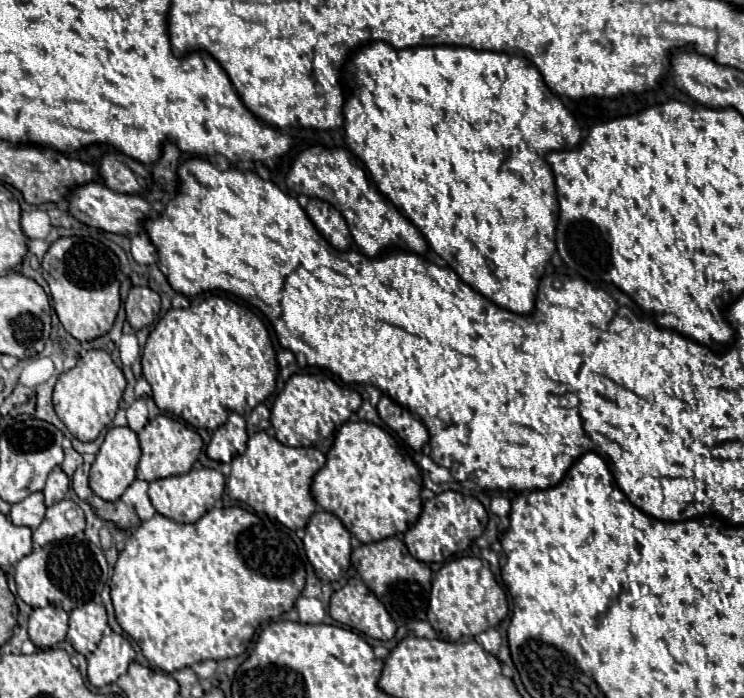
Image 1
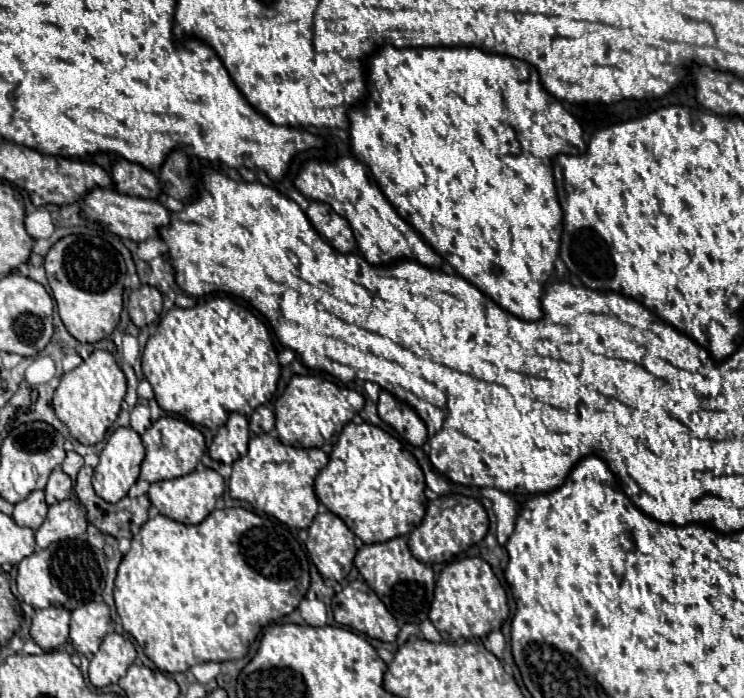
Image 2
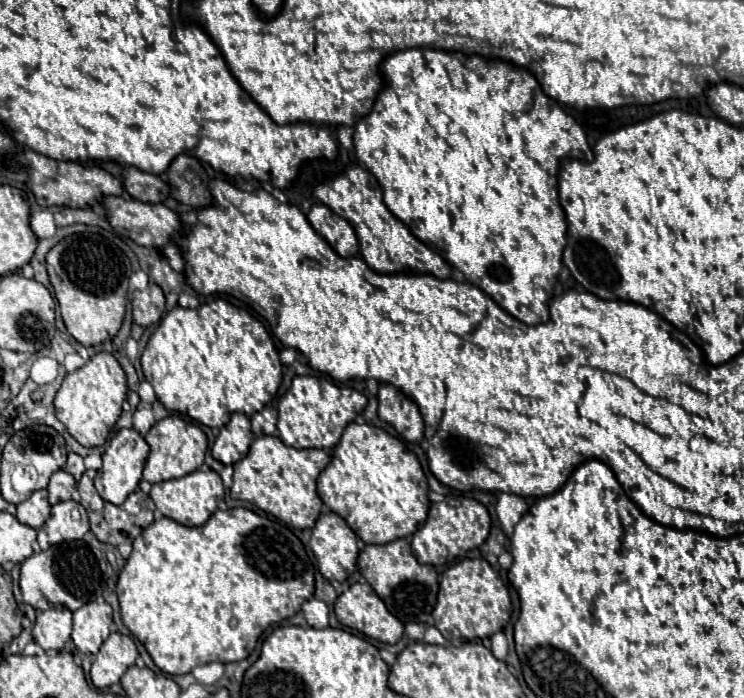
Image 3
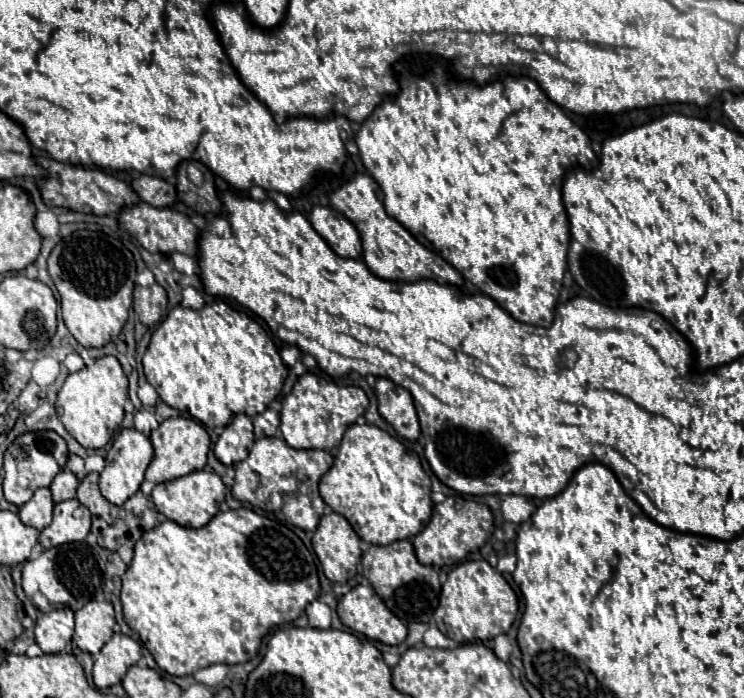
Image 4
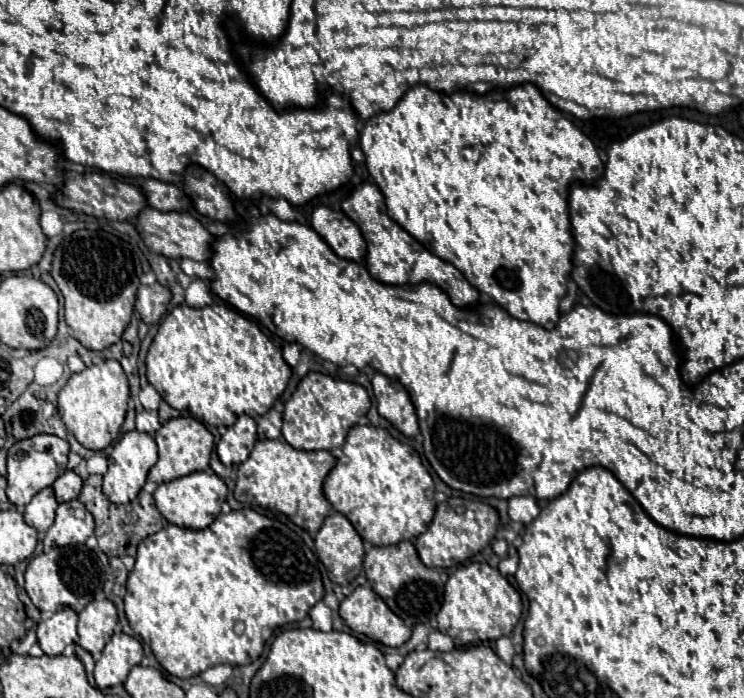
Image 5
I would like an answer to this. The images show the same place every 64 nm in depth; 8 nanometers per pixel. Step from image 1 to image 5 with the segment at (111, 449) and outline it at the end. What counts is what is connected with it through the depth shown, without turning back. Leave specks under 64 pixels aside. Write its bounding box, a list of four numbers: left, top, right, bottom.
[102,430,158,504]

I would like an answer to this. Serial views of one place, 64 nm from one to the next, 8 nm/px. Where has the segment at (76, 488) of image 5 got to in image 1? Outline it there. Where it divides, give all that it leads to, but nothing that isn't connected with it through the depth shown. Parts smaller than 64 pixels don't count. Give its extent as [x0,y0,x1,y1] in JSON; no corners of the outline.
[42,468,70,506]

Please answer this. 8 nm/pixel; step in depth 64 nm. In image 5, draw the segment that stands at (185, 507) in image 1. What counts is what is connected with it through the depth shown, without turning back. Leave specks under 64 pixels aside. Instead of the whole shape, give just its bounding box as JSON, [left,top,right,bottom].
[152,472,228,530]

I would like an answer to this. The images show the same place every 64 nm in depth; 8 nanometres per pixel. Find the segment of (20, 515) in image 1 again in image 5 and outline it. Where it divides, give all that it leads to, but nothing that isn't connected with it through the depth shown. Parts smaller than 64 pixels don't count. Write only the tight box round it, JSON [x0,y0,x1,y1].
[24,488,58,532]

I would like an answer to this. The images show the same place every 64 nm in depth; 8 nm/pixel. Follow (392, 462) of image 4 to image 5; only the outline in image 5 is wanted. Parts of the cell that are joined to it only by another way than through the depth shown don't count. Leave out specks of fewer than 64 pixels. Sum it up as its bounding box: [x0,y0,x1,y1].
[324,426,436,546]

